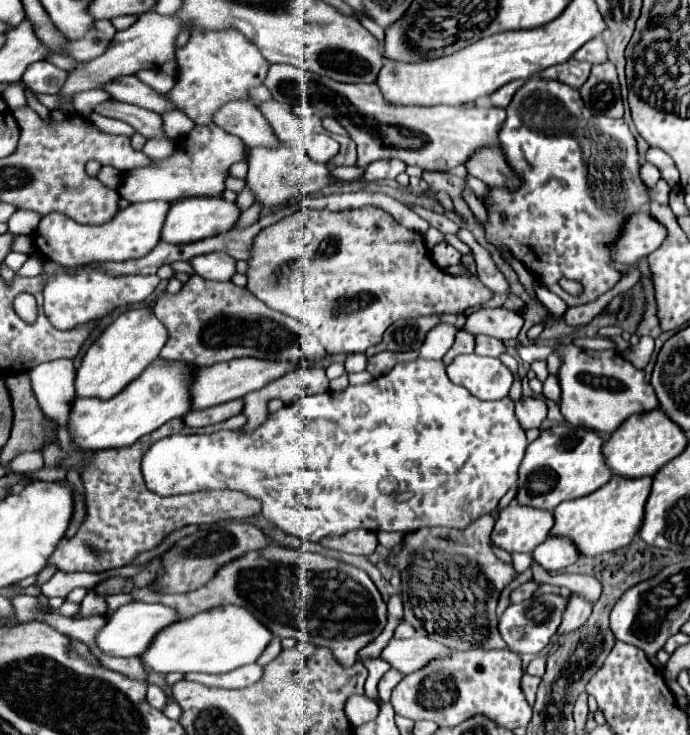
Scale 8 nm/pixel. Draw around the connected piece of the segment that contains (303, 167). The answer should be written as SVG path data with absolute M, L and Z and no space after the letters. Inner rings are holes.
M279 146L277 150L251 150L249 154L249 174L245 178L247 186L251 188L255 202L261 204L263 208L275 208L281 204L289 204L301 194L315 194L323 190L325 186L331 184L331 170L327 164L313 162L303 150L289 148L289 146Z

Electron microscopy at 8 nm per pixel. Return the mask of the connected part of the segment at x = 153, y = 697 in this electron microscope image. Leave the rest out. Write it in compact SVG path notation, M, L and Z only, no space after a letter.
M149 686L149 690L147 690L147 702L153 706L153 708L163 708L169 700L167 700L167 696L163 694L163 690L159 688L159 686Z

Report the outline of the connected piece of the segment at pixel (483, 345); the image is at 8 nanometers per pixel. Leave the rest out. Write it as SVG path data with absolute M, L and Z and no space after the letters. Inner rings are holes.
M479 334L479 336L475 338L475 350L477 350L481 356L493 356L493 358L497 358L501 352L505 352L505 346L503 346L503 342L497 340L497 338Z

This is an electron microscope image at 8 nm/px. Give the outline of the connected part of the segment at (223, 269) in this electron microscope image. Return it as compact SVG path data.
M211 252L211 254L191 258L191 266L201 278L217 280L217 282L231 280L233 274L237 272L235 264L237 264L237 260L225 252Z

